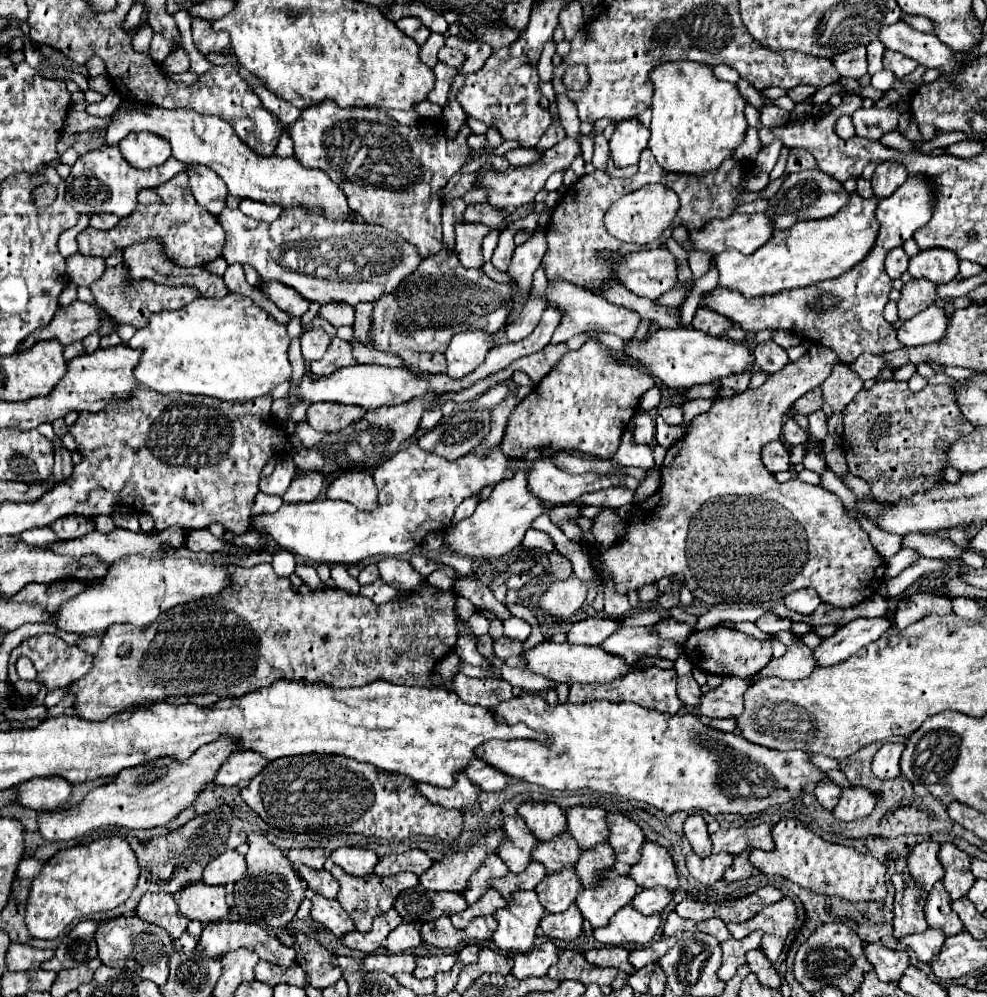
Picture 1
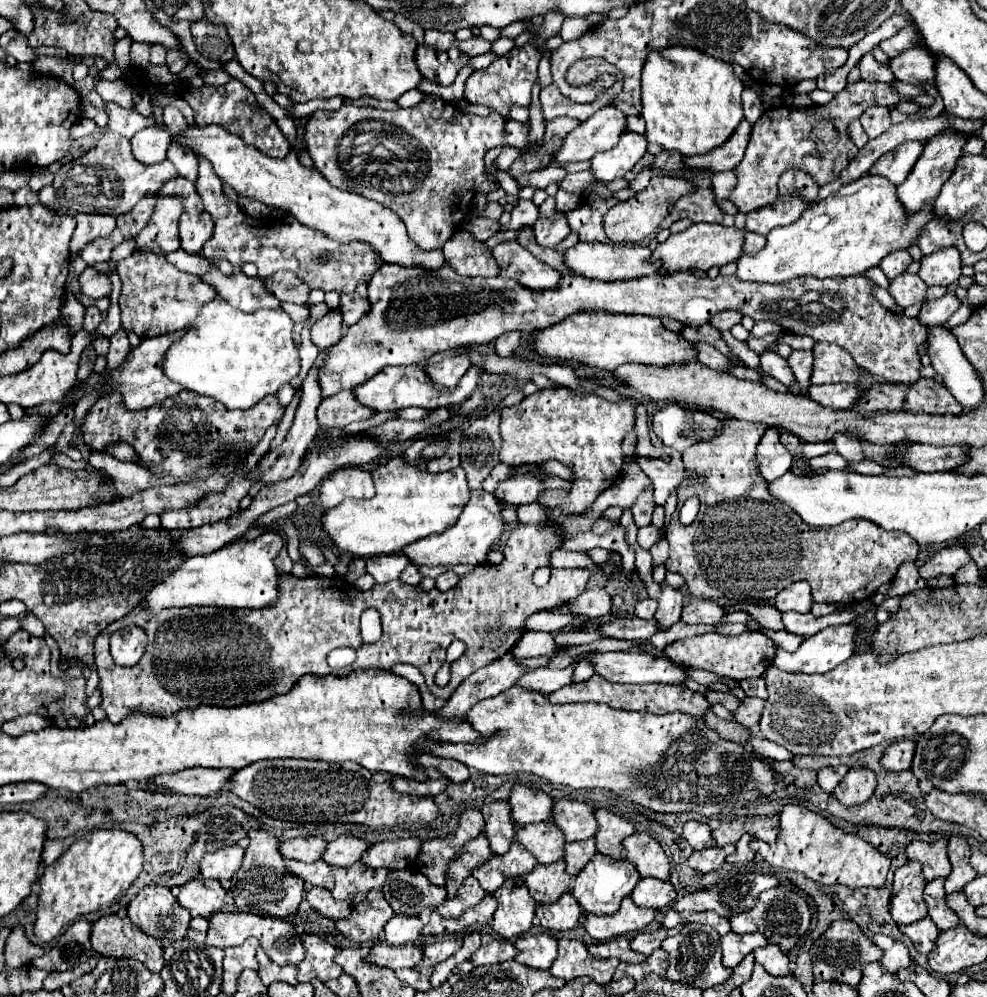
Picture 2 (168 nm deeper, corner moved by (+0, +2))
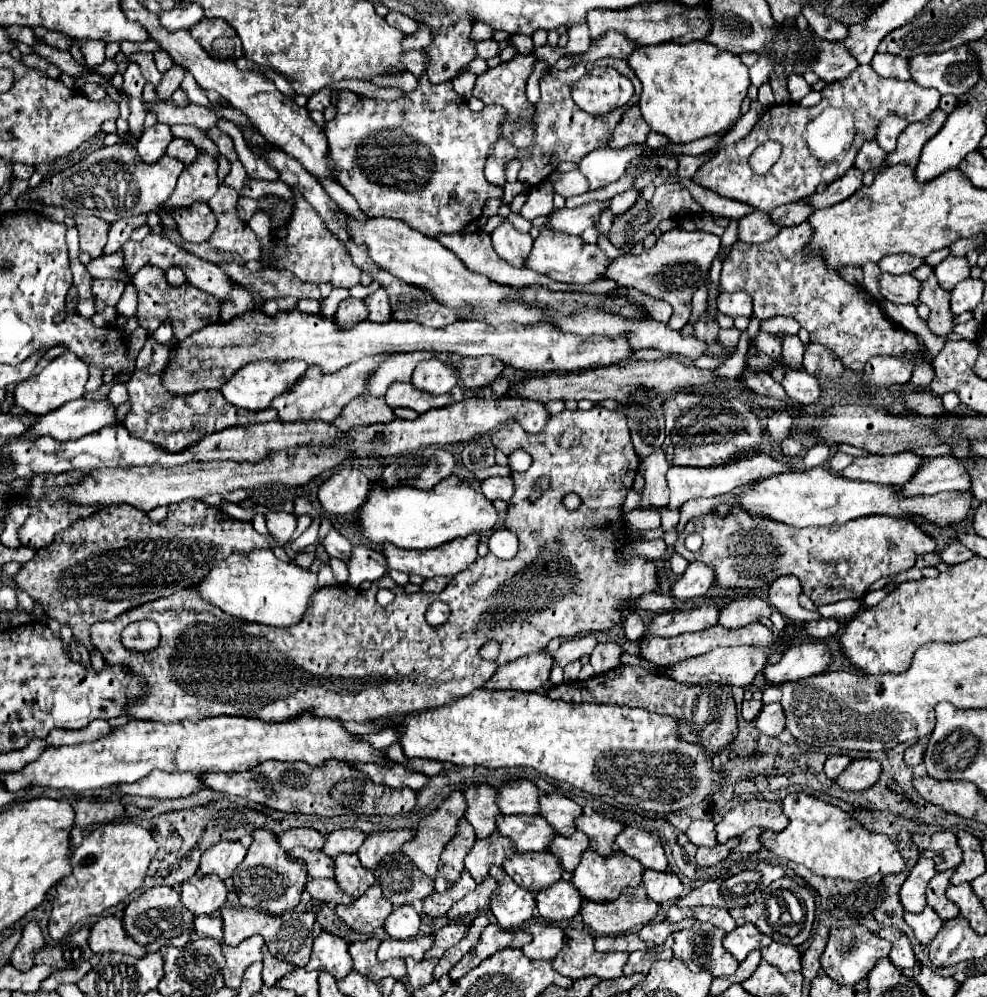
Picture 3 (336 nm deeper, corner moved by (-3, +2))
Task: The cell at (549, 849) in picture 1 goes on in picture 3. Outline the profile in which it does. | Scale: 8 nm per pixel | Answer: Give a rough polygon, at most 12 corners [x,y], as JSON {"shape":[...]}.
{"shape":[[499,815],[497,831],[519,853],[541,853],[555,837],[539,815]]}

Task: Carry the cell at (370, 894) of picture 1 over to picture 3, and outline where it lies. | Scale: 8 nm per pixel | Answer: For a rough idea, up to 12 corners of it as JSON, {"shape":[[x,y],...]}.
{"shape":[[355,853],[335,857],[335,881],[357,899],[375,883]]}

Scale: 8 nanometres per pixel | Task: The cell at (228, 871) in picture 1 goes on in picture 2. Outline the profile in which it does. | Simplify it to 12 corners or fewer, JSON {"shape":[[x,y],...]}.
{"shape":[[238,845],[206,853],[200,861],[204,879],[230,879],[242,865]]}

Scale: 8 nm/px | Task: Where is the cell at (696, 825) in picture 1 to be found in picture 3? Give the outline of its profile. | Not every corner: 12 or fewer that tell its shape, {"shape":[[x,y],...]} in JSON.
{"shape":[[693,821],[687,837],[697,847],[715,847],[713,821]]}

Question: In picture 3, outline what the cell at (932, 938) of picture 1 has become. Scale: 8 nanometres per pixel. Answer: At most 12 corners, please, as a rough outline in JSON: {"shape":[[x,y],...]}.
{"shape":[[929,905],[905,913],[921,945],[929,945],[943,925]]}

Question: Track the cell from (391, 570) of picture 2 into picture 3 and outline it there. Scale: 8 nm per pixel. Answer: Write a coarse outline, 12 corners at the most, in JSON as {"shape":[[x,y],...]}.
{"shape":[[355,545],[347,561],[349,585],[387,573],[379,549]]}

